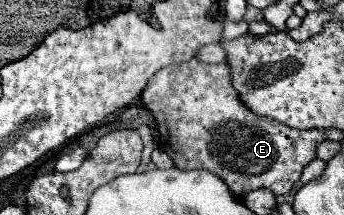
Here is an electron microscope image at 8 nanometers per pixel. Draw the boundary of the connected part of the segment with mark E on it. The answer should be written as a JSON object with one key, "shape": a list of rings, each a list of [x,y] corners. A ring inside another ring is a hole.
{"shape":[[[194,58],[166,66],[164,70],[152,74],[152,80],[148,80],[142,90],[142,106],[152,112],[160,132],[160,148],[172,156],[176,168],[208,170],[220,176],[230,192],[238,198],[258,188],[268,188],[274,194],[290,192],[292,186],[300,180],[302,168],[316,158],[318,144],[326,140],[324,130],[296,130],[254,114],[238,100],[226,64],[206,64]]]}

